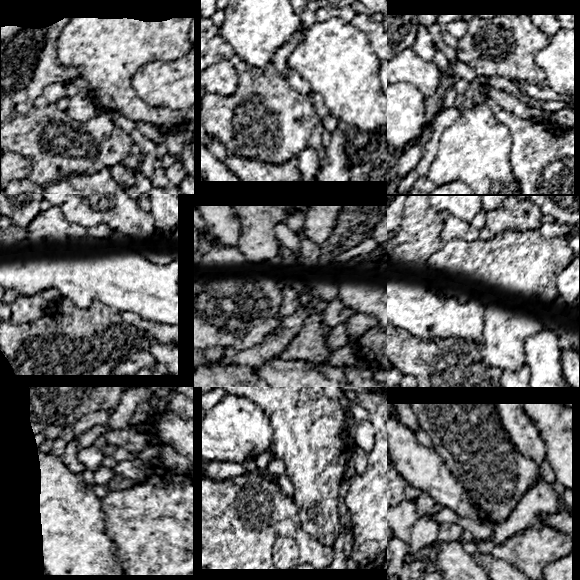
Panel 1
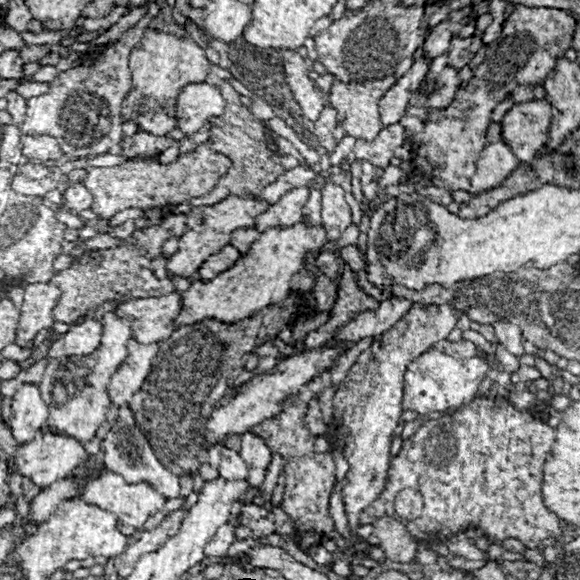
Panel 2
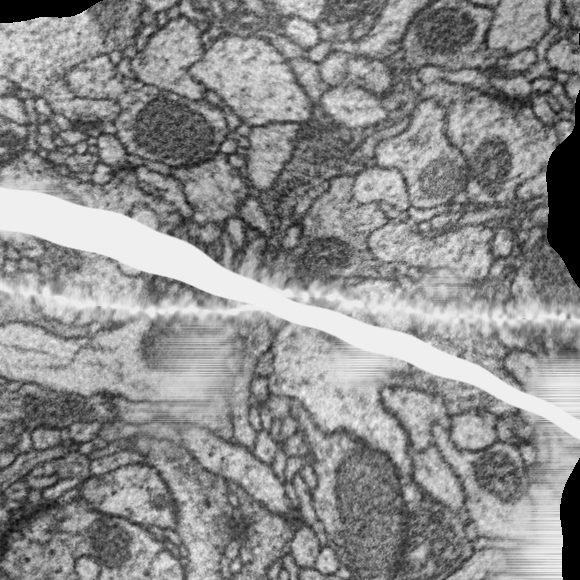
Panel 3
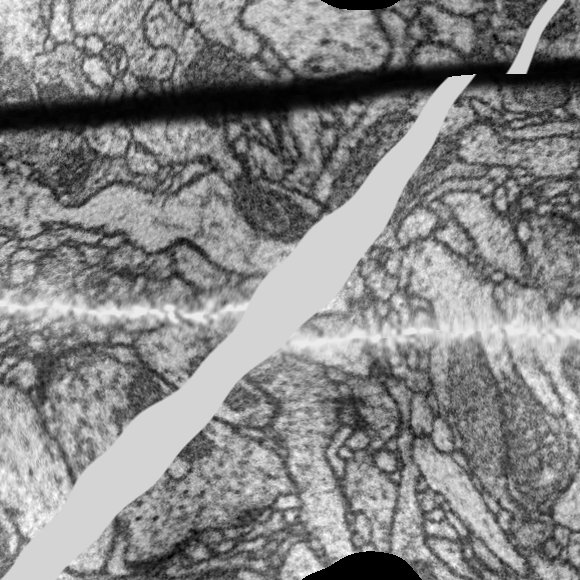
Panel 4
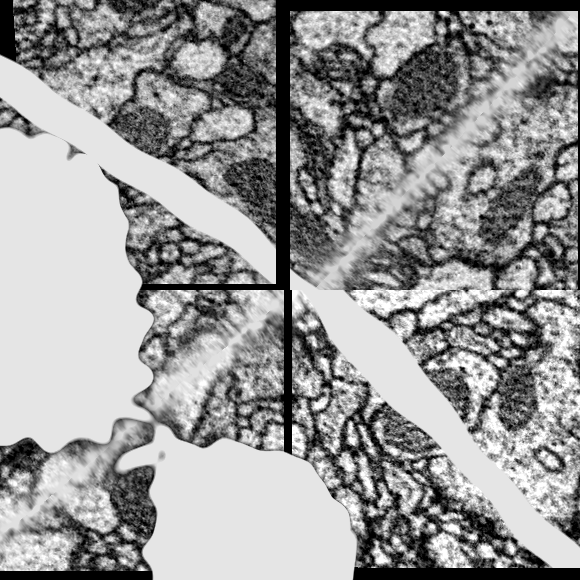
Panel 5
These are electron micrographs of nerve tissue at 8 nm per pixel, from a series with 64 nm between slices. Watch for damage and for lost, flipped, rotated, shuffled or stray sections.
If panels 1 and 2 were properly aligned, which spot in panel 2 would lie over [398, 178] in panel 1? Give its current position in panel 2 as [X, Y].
[237, 63]

